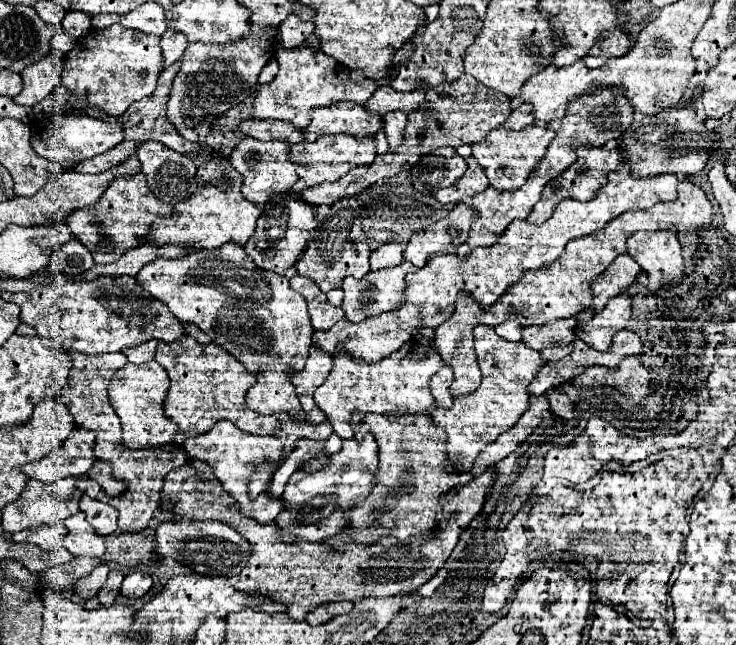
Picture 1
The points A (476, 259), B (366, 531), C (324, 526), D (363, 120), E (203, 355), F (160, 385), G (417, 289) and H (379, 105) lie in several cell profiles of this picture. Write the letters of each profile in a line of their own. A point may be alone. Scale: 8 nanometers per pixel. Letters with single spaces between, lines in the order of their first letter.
A G
B
C
D
E
F
H

